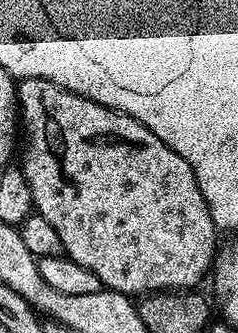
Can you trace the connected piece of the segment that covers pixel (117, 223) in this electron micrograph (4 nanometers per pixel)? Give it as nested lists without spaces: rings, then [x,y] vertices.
[[[27,78],[17,84],[17,106],[19,109],[19,128],[25,132],[25,157],[19,160],[19,167],[24,170],[27,182],[31,186],[31,198],[36,215],[47,218],[51,226],[55,226],[55,234],[59,234],[64,255],[71,257],[79,266],[87,266],[95,278],[99,278],[108,291],[122,292],[130,298],[141,298],[146,294],[156,292],[171,292],[174,290],[193,290],[198,287],[201,279],[210,275],[219,251],[217,236],[218,228],[213,225],[207,202],[199,190],[199,182],[195,178],[192,166],[175,150],[171,150],[147,126],[143,126],[135,118],[124,116],[113,108],[103,106],[94,100],[83,98],[74,92],[68,92],[55,82],[47,82],[47,78]]]

